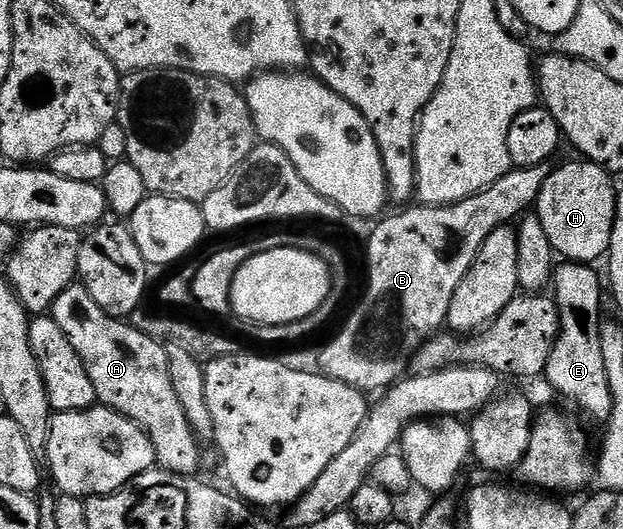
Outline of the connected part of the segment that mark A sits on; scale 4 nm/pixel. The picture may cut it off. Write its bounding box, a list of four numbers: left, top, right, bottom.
[49,281,201,476]

